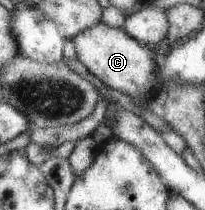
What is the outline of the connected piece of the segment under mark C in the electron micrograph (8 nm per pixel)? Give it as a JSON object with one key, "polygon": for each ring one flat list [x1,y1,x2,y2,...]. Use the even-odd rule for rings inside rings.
{"polygon":[[101,21,79,31,71,38,77,60,104,85,128,95,136,105,153,110,161,103,157,93,155,53,146,44,130,37,123,29,111,28]]}

